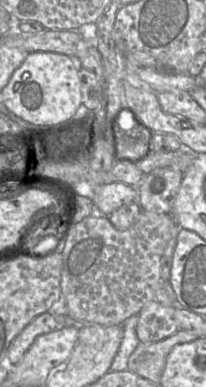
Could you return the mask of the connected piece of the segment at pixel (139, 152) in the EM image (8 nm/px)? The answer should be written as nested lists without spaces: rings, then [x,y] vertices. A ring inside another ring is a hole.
[[[117,117],[113,125],[115,137],[115,156],[119,160],[136,162],[149,153],[149,144],[153,132],[129,117],[129,132],[123,125],[124,120],[117,123]]]

